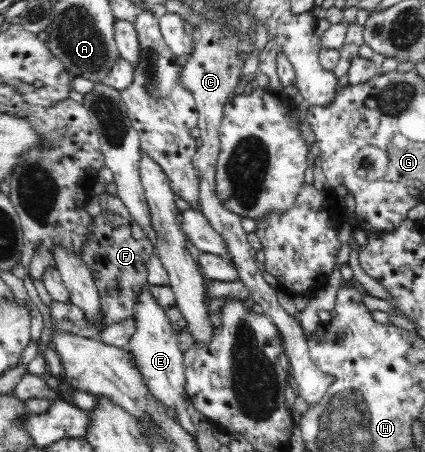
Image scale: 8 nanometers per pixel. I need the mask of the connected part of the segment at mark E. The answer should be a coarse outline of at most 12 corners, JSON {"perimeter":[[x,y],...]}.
{"perimeter":[[146,284],[127,350],[150,394],[194,436],[178,331]]}

